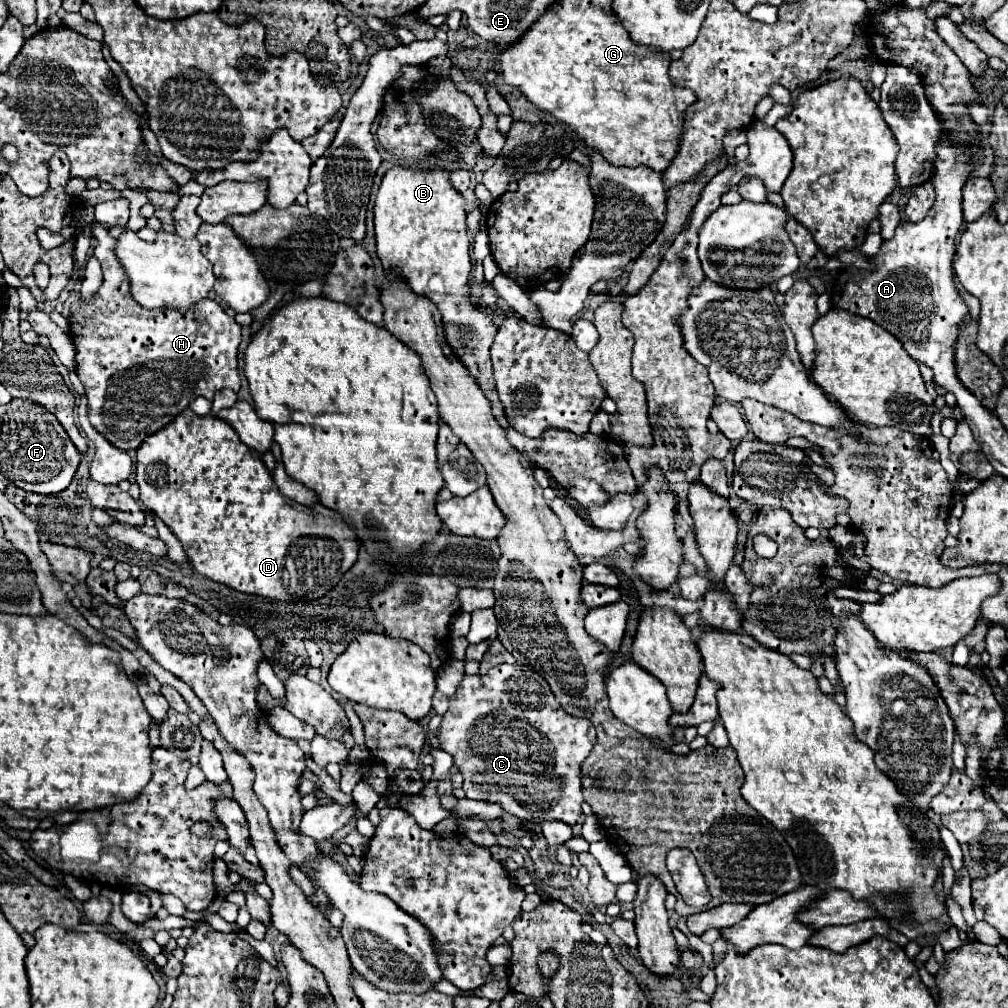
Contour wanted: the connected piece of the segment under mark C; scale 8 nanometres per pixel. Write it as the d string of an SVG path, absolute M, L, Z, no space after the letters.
M500 664L490 668L486 676L466 674L456 696L450 698L450 708L442 718L438 740L464 776L462 788L466 798L500 804L502 810L534 824L560 820L574 826L582 822L584 798L580 764L596 744L596 730L590 720L566 714L550 692L546 680L528 666Z

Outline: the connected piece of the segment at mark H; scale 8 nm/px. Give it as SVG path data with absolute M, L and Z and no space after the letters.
M100 224L92 226L92 234L98 238L98 246L94 248L94 256L98 258L100 266L102 266L102 286L98 288L98 292L94 294L94 298L90 298L88 302L82 300L74 300L70 306L70 334L72 334L72 342L76 346L76 374L82 380L84 388L86 388L86 396L88 396L88 418L90 424L108 440L114 442L114 446L118 446L120 450L136 450L148 436L152 436L154 432L162 430L166 424L170 424L178 414L182 414L188 404L192 402L194 396L204 396L206 400L212 400L212 396L222 390L222 388L230 388L234 392L240 390L240 374L238 374L238 346L242 342L242 334L240 334L240 326L234 322L234 318L230 318L222 306L218 302L214 302L212 298L204 298L202 302L196 302L194 306L190 306L188 310L146 310L142 306L138 306L138 302L134 302L134 298L130 298L130 288L126 286L126 276L122 274L122 266L118 266L118 258L114 258L114 242L116 238L112 238L108 234L106 228L102 228Z

